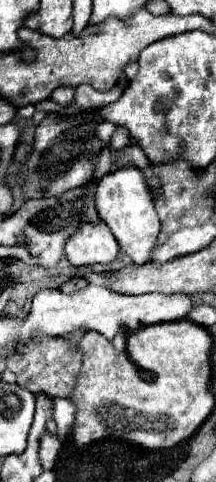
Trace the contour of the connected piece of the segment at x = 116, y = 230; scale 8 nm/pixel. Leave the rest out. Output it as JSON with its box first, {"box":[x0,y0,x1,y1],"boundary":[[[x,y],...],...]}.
{"box":[95,126,161,264],"boundary":[[[119,126],[115,130],[111,142],[109,142],[115,166],[113,166],[111,172],[107,172],[99,180],[99,184],[95,188],[95,208],[99,212],[99,218],[111,228],[111,232],[117,238],[123,252],[129,254],[135,264],[145,264],[149,260],[149,252],[151,252],[151,248],[153,248],[153,244],[159,236],[161,222],[159,222],[155,206],[153,206],[151,192],[149,192],[149,186],[147,186],[147,180],[145,180],[143,172],[133,164],[123,164],[123,166],[117,164],[121,152],[129,146],[131,146],[129,130],[125,126]]]}

